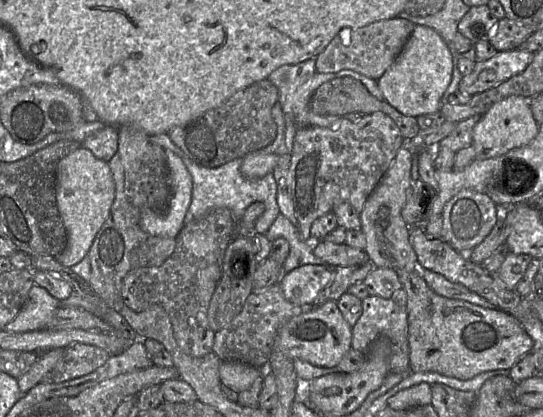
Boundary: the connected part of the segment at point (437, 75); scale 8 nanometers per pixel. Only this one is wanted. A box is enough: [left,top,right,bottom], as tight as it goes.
[377,25,453,116]

